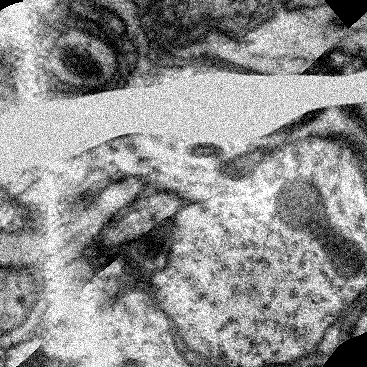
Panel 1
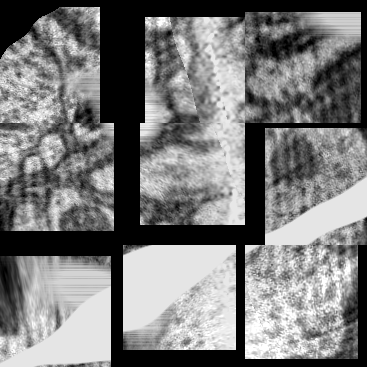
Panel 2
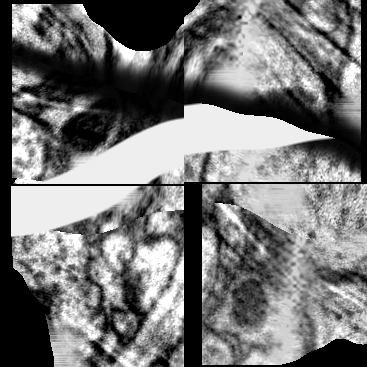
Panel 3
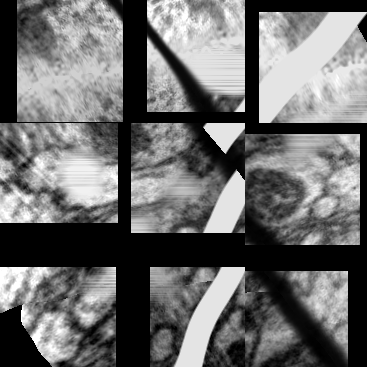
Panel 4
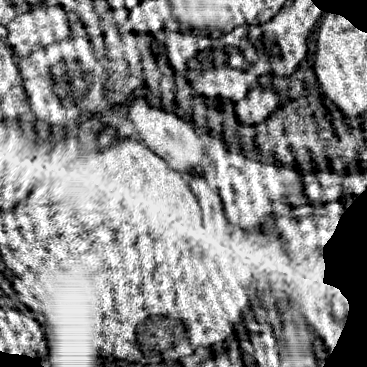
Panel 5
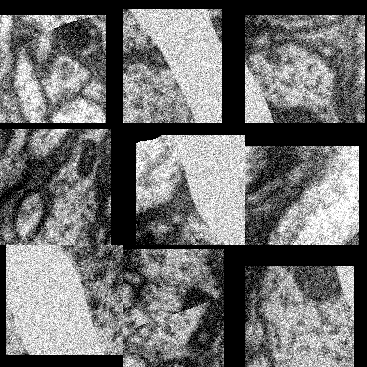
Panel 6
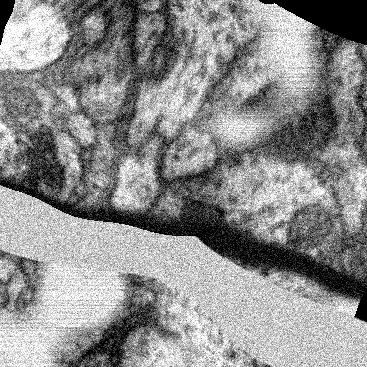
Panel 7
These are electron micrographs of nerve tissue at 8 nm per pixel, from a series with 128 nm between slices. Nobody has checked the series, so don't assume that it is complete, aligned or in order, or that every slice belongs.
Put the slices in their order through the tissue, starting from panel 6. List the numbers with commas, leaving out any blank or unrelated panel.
6, 1, 3, 2, 5, 7, 4

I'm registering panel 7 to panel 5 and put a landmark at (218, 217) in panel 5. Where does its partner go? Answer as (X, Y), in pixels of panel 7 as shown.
(178, 160)

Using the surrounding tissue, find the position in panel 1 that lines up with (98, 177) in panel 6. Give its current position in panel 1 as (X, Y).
(185, 167)

